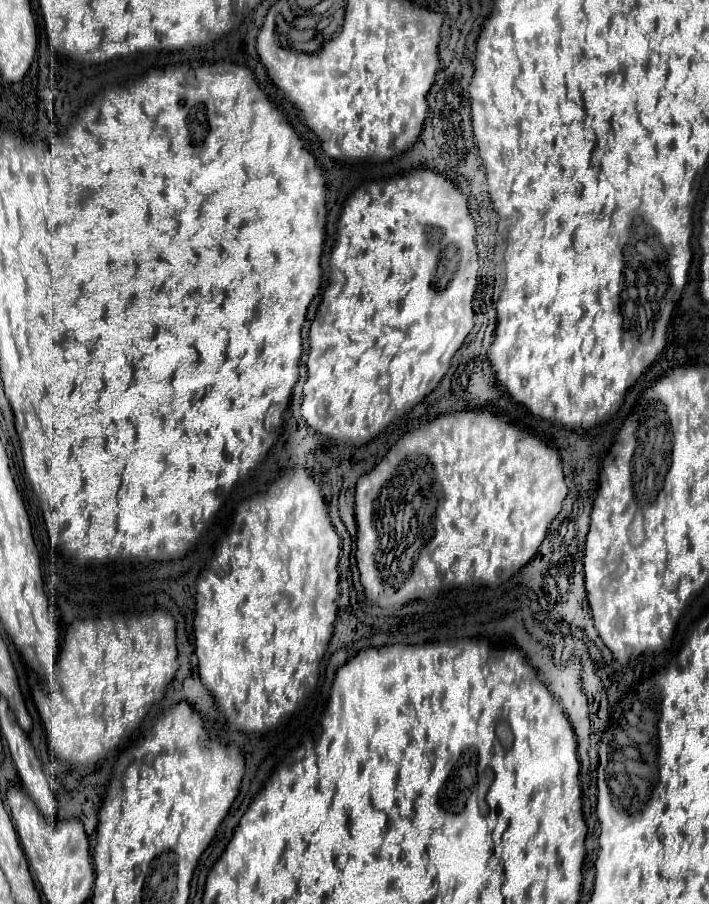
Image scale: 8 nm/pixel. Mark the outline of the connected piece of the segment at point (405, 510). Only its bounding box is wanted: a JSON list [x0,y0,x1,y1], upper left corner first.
[354,410,568,608]

